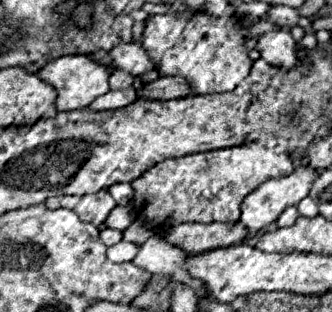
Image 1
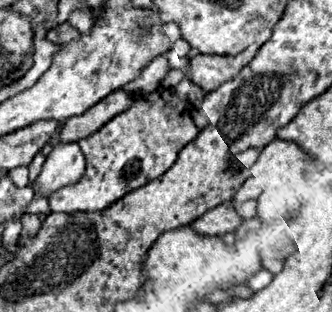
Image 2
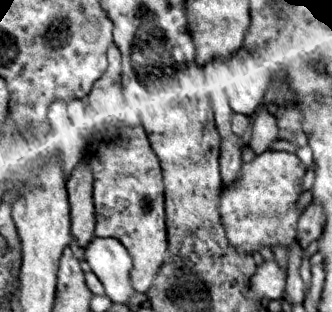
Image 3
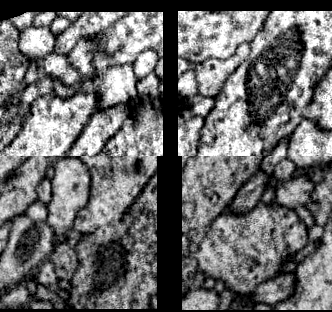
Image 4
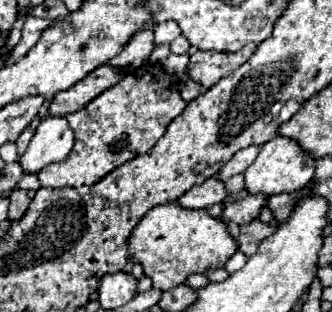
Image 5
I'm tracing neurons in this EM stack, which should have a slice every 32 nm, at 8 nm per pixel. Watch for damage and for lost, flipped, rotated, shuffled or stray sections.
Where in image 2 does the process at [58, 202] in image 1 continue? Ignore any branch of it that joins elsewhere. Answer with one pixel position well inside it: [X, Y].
[211, 71]

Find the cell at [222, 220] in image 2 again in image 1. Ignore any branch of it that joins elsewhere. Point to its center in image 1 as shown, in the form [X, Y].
[174, 85]

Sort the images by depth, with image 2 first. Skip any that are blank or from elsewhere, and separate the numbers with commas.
2, 5, 3, 4, 1

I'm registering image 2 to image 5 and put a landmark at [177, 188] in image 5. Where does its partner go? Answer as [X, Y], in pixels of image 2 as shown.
[188, 215]

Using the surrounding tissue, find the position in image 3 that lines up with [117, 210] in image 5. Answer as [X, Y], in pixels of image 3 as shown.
[201, 237]

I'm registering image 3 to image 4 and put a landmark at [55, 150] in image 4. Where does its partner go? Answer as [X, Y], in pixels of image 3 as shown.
[61, 238]

